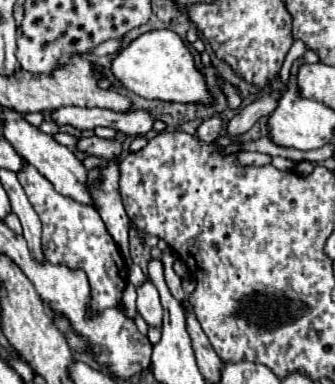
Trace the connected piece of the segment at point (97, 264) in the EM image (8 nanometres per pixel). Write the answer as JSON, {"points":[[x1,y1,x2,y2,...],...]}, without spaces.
{"points":[[31,164,17,172,21,186,25,188,29,202,43,222,43,256,53,264,67,264,71,268,81,268,87,272,91,284,91,310,99,312,109,306,119,306,121,296,127,284,127,266,125,260,107,234,107,228,99,212,91,206,81,206,63,194,57,194,53,184,43,178]]}

